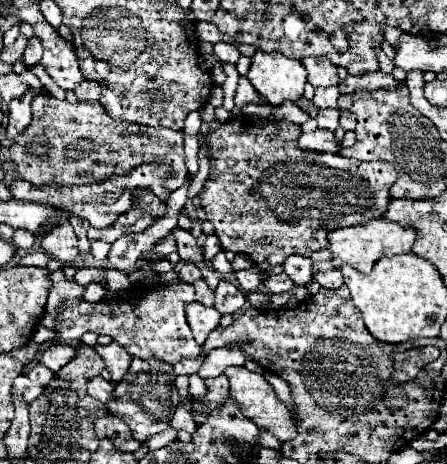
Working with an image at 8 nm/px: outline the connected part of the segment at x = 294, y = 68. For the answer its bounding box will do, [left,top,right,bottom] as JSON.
[247,51,307,105]

